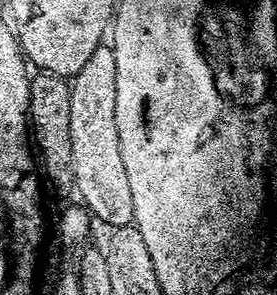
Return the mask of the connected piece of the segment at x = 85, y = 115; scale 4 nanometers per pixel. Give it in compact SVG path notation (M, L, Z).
M102 46L90 54L86 66L82 66L82 70L71 77L68 93L68 145L72 188L77 196L75 199L83 205L89 217L101 224L131 225L134 198L126 186L126 176L118 154L118 138L114 126L114 54L111 47Z

